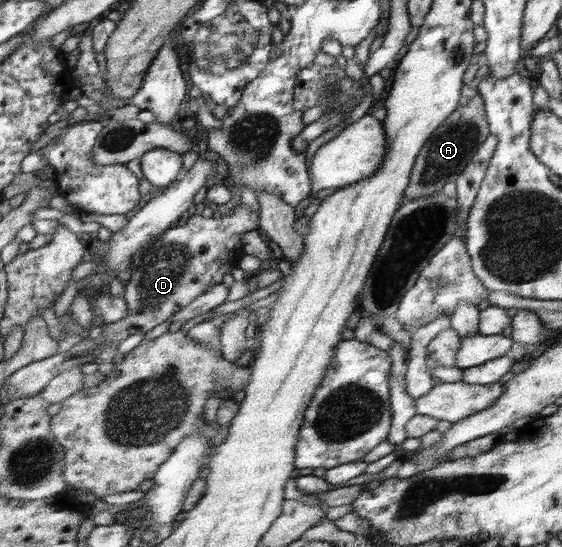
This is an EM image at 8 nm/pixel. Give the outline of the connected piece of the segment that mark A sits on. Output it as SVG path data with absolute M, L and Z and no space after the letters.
M466 86L457 110L437 129L418 154L411 182L406 186L406 196L430 196L432 192L440 192L444 185L455 182L466 169L476 150L488 138L490 130L486 120L483 99L476 88Z

